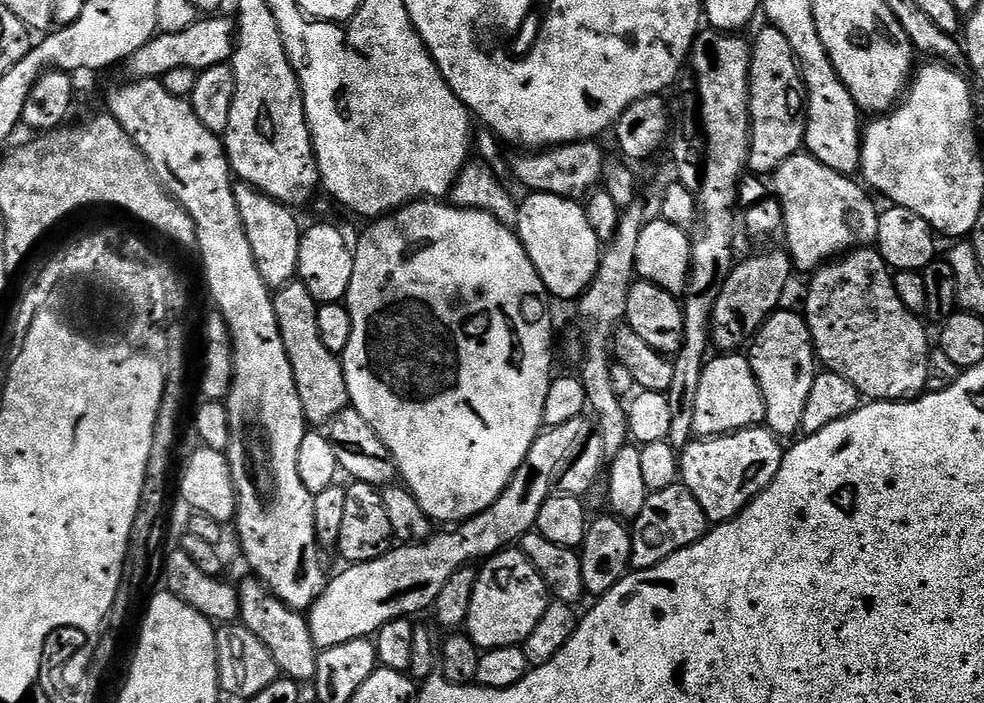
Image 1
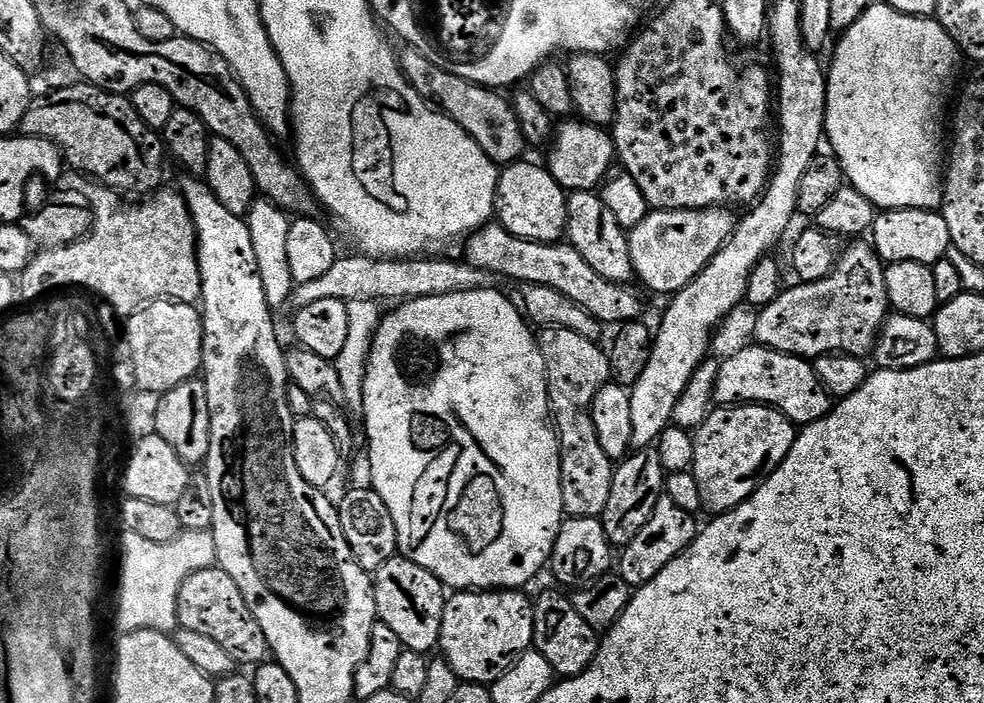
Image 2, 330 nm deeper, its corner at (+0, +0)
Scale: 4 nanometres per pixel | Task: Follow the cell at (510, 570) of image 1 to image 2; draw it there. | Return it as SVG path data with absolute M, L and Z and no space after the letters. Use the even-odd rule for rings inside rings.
M460 590L449 595L444 601L442 630L440 631L439 651L442 659L454 670L460 681L466 684L487 684L502 678L506 670L522 655L533 647L534 610L533 601L524 597L520 590Z

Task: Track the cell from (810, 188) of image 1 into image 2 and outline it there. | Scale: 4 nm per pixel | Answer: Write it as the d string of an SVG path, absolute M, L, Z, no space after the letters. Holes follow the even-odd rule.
M727 207L703 208L702 210L649 211L638 226L628 232L628 245L635 279L641 280L652 292L680 292L687 284L694 282L698 274L722 250L732 236L737 217L732 217Z

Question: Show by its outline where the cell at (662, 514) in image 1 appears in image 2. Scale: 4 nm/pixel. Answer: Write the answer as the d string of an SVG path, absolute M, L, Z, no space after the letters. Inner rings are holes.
M661 496L658 506L654 506L654 514L650 514L650 522L646 522L646 526L638 530L634 542L619 553L618 575L634 590L658 578L658 574L662 574L662 570L670 566L674 558L681 556L695 542L698 535L696 519L693 513L681 510L676 503L670 502L668 496Z

